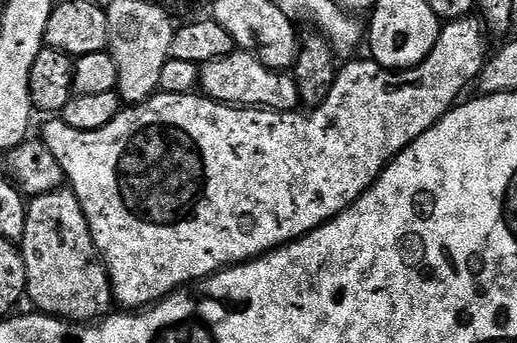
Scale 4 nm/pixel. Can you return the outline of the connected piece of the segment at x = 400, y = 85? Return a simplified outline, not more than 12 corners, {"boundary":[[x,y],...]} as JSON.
{"boundary":[[447,22],[306,115],[155,93],[47,118],[110,276],[145,309],[304,237],[488,58]]}

